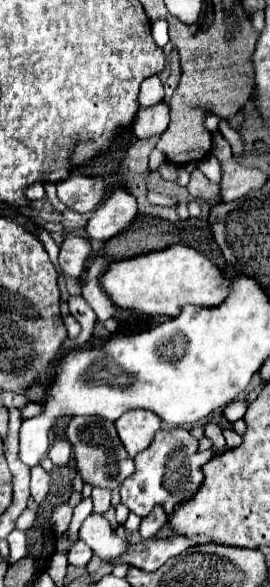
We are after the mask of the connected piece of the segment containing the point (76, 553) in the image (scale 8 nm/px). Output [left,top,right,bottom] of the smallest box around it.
[68,540,92,568]

